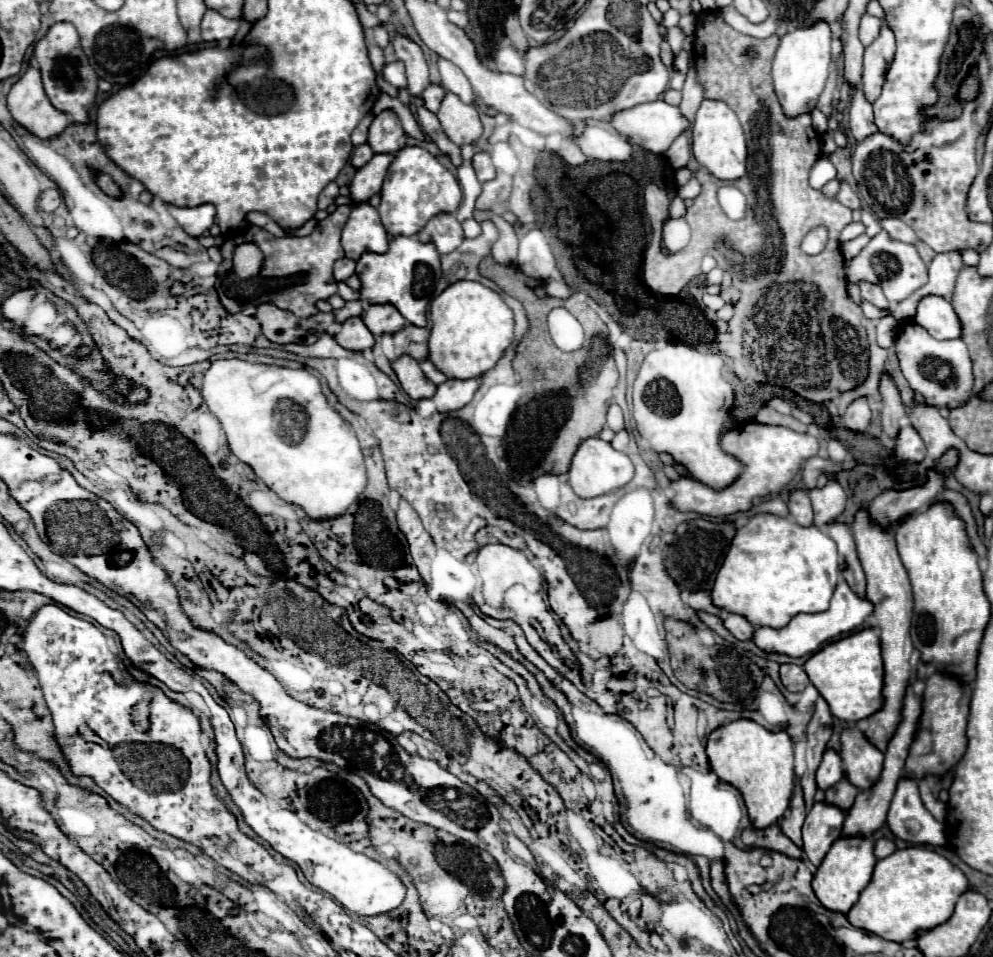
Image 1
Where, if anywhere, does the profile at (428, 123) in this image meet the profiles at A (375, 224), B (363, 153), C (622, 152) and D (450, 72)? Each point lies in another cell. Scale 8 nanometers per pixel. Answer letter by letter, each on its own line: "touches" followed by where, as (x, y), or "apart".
A: apart
B: apart
C: apart
D: apart

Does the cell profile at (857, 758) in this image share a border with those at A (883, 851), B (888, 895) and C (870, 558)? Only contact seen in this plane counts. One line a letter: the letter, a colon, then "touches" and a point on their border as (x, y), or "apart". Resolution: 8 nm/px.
A: apart
B: apart
C: touches (872, 744)

